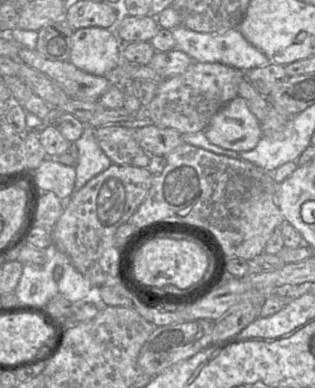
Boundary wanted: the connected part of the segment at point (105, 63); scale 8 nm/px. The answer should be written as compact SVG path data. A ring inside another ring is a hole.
M87 27L74 31L69 62L78 69L104 77L119 64L122 43L111 29Z

